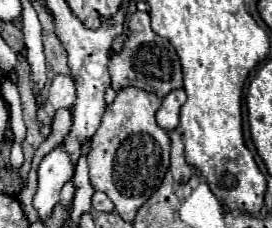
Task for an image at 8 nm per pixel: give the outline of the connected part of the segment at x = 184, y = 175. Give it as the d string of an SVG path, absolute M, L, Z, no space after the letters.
M177 130L167 132L171 138L171 174L175 178L175 184L187 182L193 176L193 168L187 164L183 154L183 138Z

